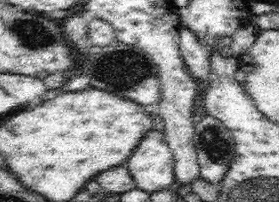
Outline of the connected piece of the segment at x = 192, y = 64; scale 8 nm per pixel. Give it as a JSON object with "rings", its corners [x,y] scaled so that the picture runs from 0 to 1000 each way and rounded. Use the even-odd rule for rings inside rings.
{"rings":[[[642,139],[642,252],[649,257],[667,347],[695,391],[742,391],[753,361],[753,272],[760,228],[724,218],[695,158],[674,139]]]}

